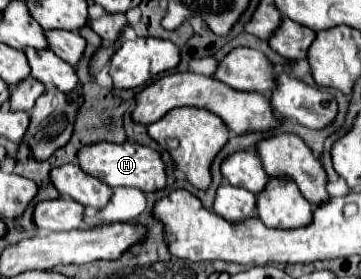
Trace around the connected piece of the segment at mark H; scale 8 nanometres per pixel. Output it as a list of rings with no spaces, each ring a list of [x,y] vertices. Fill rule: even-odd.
[[[138,143],[88,145],[88,149],[80,153],[78,163],[88,175],[104,181],[110,187],[136,187],[140,191],[160,191],[166,187],[166,165],[160,153]]]

